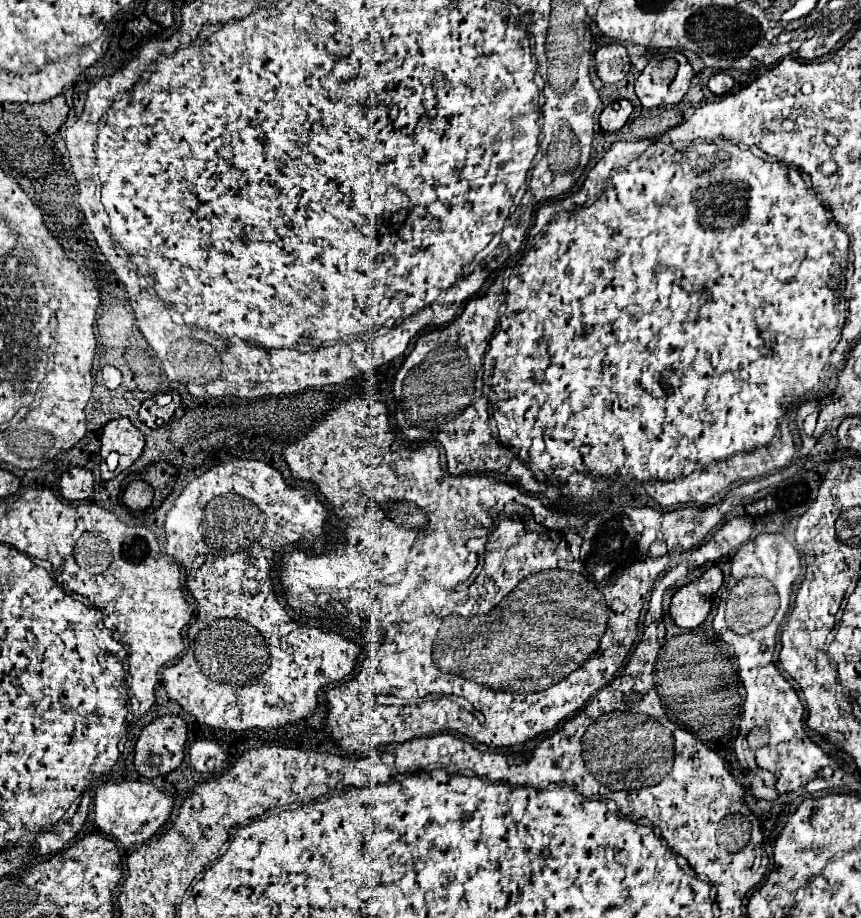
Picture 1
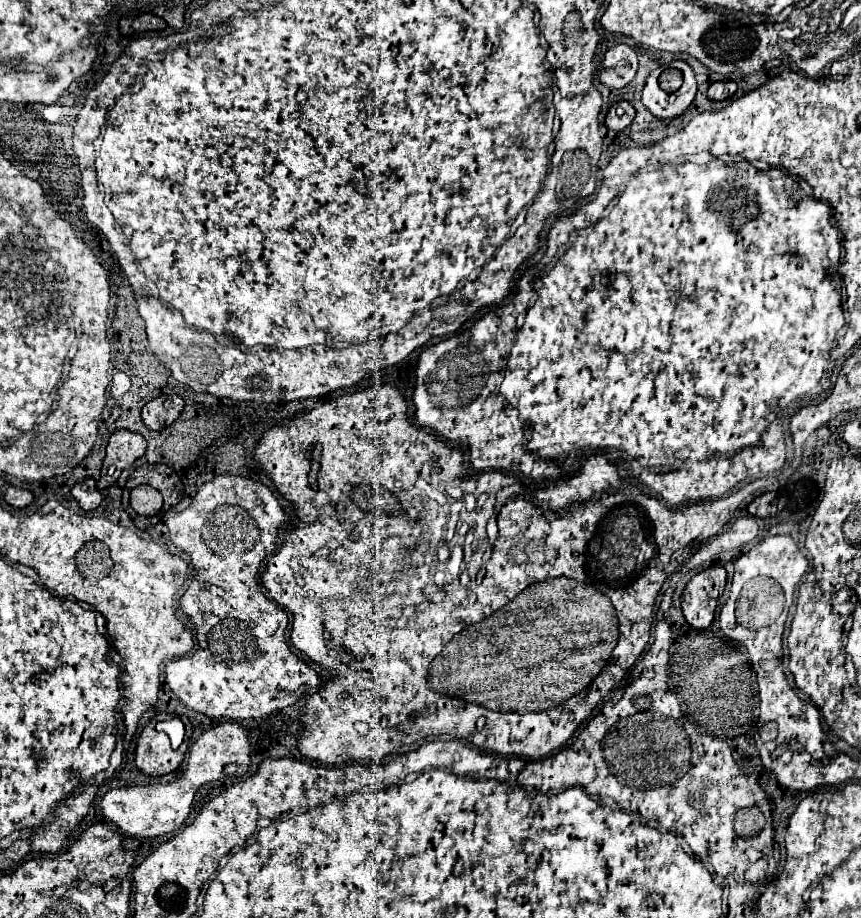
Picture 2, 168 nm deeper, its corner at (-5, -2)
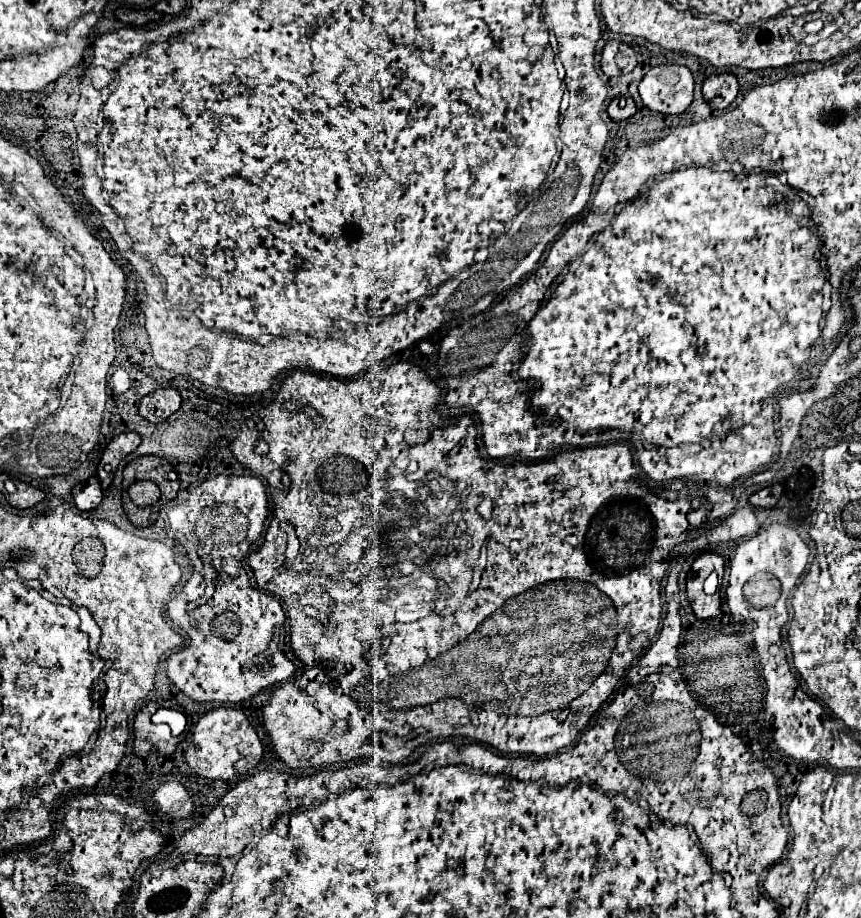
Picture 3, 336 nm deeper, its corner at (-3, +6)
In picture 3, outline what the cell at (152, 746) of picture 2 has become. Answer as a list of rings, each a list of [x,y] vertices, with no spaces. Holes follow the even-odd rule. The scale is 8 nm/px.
[[[147,703],[137,715],[133,723],[135,731],[135,753],[139,757],[147,757],[151,751],[157,751],[161,755],[175,753],[177,745],[181,743],[181,737],[173,737],[169,725],[153,725],[151,715],[155,713],[157,703]]]

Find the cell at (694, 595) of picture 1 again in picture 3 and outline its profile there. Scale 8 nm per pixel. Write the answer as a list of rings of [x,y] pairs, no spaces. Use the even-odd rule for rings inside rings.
[[[689,579],[687,581],[687,597],[689,603],[695,611],[695,615],[699,619],[707,619],[707,617],[715,617],[721,613],[721,595],[705,595],[701,589],[701,579]]]

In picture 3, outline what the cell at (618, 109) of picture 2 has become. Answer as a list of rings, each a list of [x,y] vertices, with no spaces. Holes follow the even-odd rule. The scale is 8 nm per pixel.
[[[625,95],[625,97],[617,97],[609,103],[607,107],[607,113],[613,121],[623,121],[623,119],[629,119],[631,115],[635,115],[635,103],[631,99],[631,95]]]

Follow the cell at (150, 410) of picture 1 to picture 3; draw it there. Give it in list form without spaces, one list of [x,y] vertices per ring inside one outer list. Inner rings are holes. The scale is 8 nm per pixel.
[[[159,389],[141,399],[139,415],[151,423],[159,423],[161,419],[173,415],[179,407],[181,407],[181,395],[175,389]],[[155,411],[161,411],[161,417],[157,417]]]

